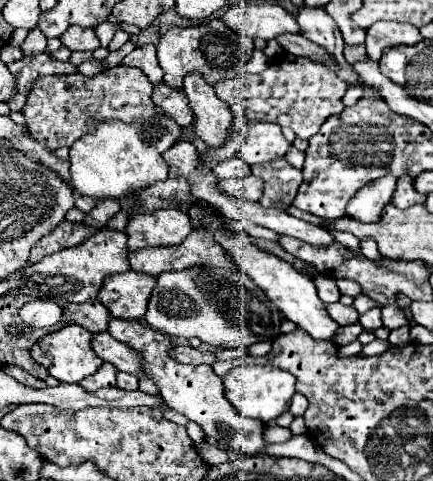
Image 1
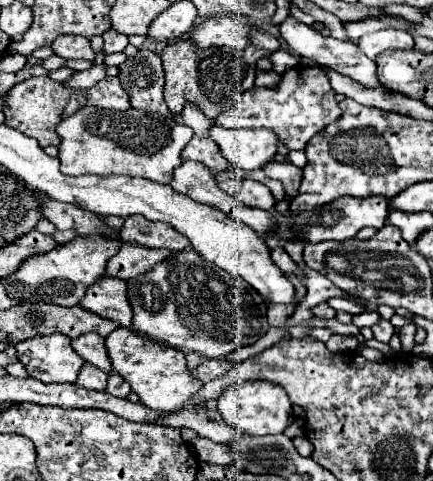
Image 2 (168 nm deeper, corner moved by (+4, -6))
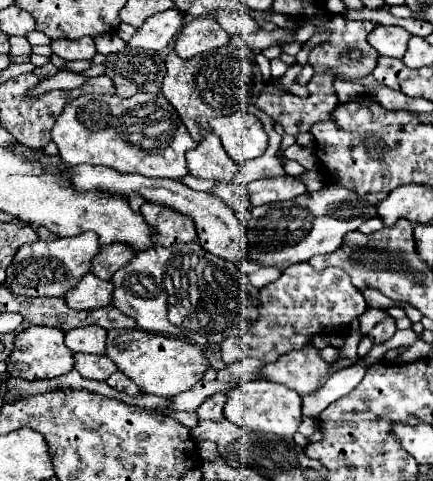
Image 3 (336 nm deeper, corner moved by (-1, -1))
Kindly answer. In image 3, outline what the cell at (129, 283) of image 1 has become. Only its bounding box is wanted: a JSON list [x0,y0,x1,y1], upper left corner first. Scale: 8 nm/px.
[65,272,111,310]

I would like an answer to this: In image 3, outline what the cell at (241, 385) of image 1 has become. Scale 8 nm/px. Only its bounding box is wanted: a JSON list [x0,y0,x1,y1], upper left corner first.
[223,380,301,438]

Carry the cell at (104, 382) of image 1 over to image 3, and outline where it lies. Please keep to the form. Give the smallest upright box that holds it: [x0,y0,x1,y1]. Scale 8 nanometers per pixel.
[75,354,117,380]

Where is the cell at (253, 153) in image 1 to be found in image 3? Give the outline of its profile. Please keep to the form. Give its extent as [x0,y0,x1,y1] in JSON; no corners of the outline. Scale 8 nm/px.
[209,110,269,164]

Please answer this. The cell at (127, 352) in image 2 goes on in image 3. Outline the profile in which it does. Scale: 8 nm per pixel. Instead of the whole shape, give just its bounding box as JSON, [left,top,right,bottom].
[107,328,207,398]

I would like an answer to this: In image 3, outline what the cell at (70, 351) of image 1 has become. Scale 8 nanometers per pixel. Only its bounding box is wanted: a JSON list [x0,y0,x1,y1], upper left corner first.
[7,326,75,380]

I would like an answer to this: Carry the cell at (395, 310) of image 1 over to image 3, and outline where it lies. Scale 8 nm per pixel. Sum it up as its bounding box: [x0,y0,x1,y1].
[369,316,395,344]

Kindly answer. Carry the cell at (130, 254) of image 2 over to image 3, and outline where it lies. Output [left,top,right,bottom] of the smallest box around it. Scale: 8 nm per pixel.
[91,244,137,280]

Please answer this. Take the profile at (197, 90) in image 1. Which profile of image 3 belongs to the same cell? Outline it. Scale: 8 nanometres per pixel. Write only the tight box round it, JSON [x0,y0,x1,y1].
[187,130,239,182]

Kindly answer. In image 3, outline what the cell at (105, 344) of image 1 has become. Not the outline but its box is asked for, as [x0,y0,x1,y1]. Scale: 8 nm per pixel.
[65,326,107,354]

